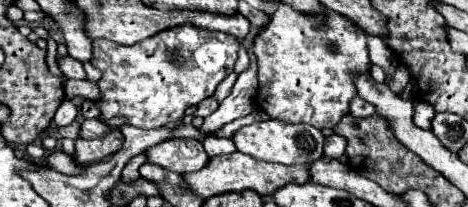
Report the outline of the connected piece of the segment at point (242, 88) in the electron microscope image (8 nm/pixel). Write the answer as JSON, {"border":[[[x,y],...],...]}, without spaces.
{"border":[[[252,45],[248,47],[250,55],[250,67],[238,75],[238,81],[232,87],[232,93],[220,103],[220,107],[204,119],[202,131],[212,133],[218,131],[222,125],[246,117],[254,111],[256,103],[256,91],[258,91],[258,67],[256,67],[256,55],[252,53]]]}

